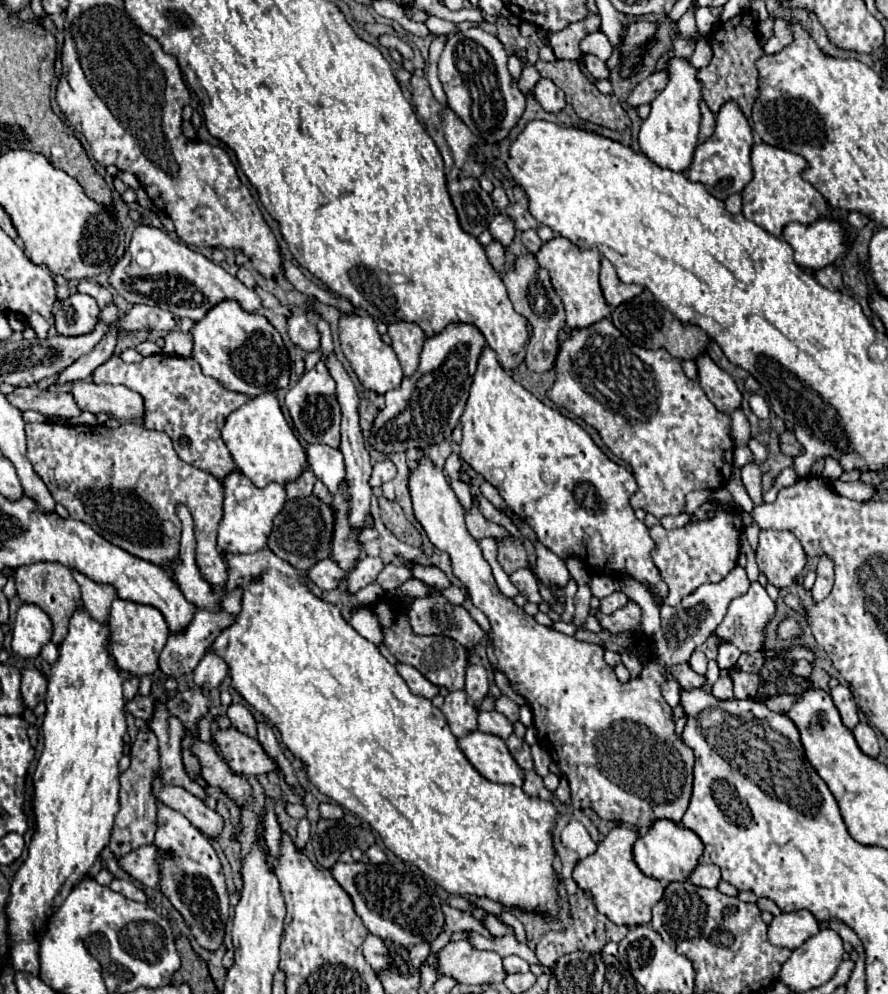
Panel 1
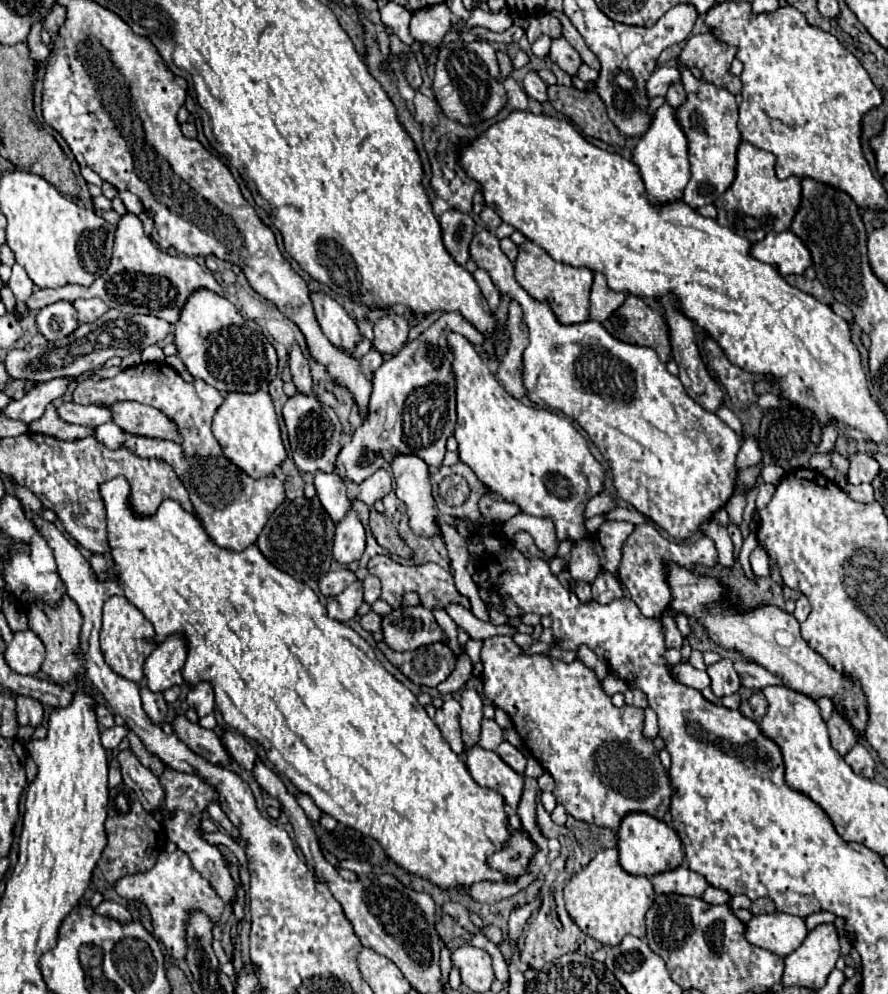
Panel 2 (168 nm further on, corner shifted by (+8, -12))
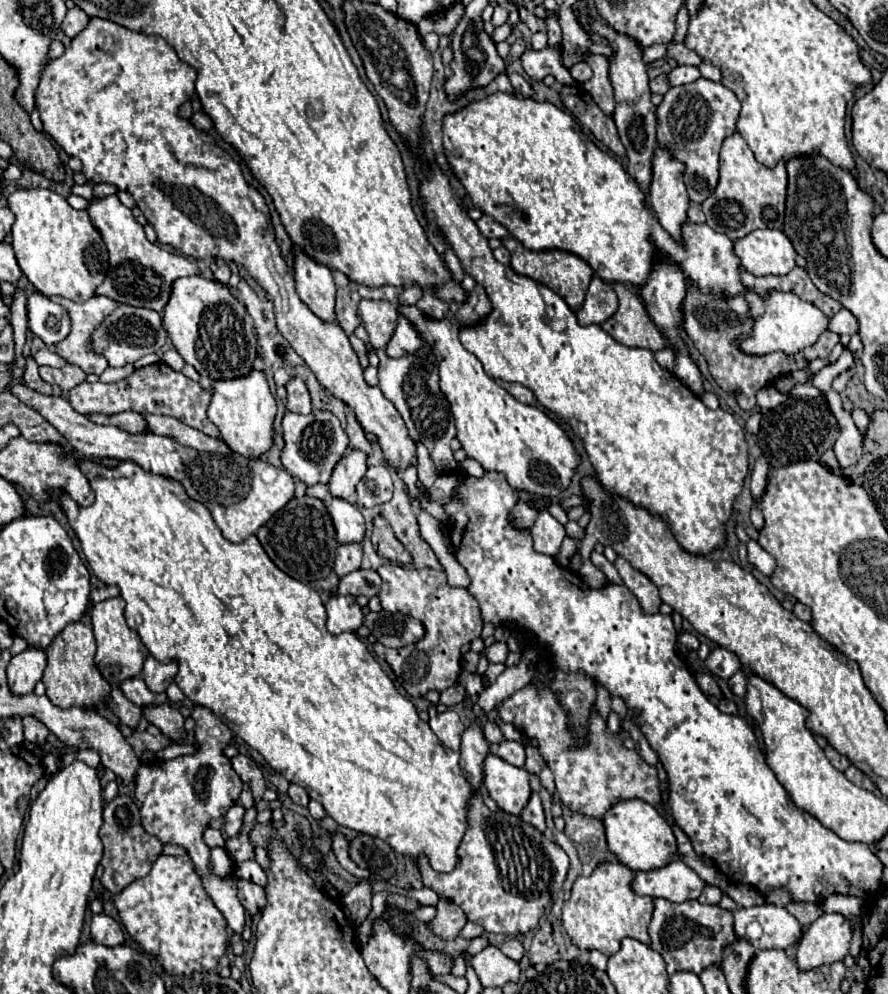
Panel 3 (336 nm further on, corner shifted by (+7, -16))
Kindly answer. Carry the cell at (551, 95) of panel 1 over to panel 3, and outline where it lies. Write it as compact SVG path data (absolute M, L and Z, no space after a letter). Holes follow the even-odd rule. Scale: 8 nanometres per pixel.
M545 46L541 50L529 48L521 54L521 66L535 80L543 80L545 76L553 75L556 81L564 85L575 84L570 72L567 68L563 68L560 48L553 46Z

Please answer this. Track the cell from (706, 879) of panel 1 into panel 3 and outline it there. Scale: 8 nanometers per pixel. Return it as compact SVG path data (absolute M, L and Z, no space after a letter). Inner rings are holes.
M675 858L663 868L649 870L649 872L635 872L631 888L633 892L651 898L685 902L685 900L699 898L701 890L705 888L705 882L683 860Z

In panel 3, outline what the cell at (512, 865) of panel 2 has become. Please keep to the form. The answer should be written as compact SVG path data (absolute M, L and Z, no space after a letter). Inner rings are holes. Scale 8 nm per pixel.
M473 722L465 730L463 742L461 742L461 770L473 788L473 796L469 798L469 828L465 830L465 836L457 848L457 858L459 858L457 868L447 874L435 872L429 866L429 862L425 860L425 856L419 856L415 860L415 864L421 872L423 884L427 888L435 890L439 894L439 898L447 898L447 900L455 902L457 906L461 906L467 920L483 926L487 932L519 936L519 934L525 934L537 926L539 918L545 912L545 906L551 900L551 892L561 890L567 870L569 870L569 856L565 854L565 850L559 844L551 842L535 826L525 824L519 816L513 816L507 812L497 814L485 806L485 802L481 798L481 784L483 784L483 760L487 754L489 754L487 740L483 738L483 732L477 726L477 722Z

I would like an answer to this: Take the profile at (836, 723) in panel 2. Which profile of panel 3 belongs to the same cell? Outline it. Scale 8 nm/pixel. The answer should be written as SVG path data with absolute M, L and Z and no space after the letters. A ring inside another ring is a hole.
M827 746L825 748L825 756L829 758L829 762L837 768L837 770L841 770L841 772L845 772L847 768L849 768L849 760L845 758L845 756L841 756L837 750L833 750L831 746Z

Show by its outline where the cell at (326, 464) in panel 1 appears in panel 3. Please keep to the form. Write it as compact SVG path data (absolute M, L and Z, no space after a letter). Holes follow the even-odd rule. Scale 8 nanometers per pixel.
M333 498L333 502L329 504L329 514L333 518L339 544L353 544L363 540L365 520L353 504L341 498Z

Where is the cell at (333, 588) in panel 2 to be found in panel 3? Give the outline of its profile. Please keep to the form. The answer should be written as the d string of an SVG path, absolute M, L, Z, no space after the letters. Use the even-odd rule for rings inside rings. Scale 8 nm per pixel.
M355 570L339 580L337 594L349 594L349 596L375 596L381 590L381 576L375 570Z

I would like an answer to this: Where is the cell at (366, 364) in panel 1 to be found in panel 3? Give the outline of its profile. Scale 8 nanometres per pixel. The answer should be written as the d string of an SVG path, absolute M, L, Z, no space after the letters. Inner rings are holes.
M293 246L291 252L295 288L299 298L321 320L335 322L335 282L331 270L305 254L299 246Z

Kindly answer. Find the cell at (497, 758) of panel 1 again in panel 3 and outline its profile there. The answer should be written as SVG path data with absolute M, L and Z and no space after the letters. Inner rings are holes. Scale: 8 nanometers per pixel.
M495 754L485 758L483 788L491 794L497 806L509 814L521 814L531 796L529 774Z

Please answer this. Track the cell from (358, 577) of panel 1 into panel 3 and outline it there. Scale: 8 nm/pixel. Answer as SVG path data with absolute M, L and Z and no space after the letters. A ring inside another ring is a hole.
M331 596L327 606L327 630L331 634L341 632L355 632L363 624L361 606L355 602L353 596Z

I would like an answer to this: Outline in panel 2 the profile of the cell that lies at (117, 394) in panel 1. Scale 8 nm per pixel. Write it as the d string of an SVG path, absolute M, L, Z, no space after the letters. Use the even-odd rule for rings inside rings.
M114 402L106 408L112 412L112 422L120 424L124 432L180 442L174 422L170 422L160 410L152 406L146 406L140 402Z

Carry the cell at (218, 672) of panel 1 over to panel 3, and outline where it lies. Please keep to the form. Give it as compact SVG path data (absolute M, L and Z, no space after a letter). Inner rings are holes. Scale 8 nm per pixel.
M195 706L193 710L195 724L195 740L197 750L189 756L179 756L173 760L141 764L135 776L135 798L141 802L141 824L151 834L157 836L163 844L179 844L193 858L199 876L203 878L205 890L213 898L215 906L225 914L233 932L241 934L245 928L245 910L237 900L237 878L231 876L221 880L211 874L209 868L209 846L203 842L203 830L209 826L213 818L225 816L225 812L239 800L241 794L241 778L231 768L231 760L223 754L223 748L233 742L233 732L221 724L213 716L211 710L203 706ZM219 722L219 724L217 724ZM211 728L219 728L221 736L215 738L209 734ZM159 792L161 792L161 810L159 810Z

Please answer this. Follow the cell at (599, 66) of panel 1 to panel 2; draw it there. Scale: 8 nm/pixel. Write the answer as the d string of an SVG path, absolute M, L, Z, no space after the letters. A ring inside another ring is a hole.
M566 38L552 40L550 58L552 58L552 62L556 62L570 76L578 76L578 68L584 64L580 54L566 42Z

